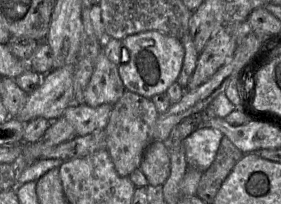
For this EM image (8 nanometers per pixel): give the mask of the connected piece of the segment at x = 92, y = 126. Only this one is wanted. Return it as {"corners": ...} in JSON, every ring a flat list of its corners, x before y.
{"corners":[[70,104,62,117,75,129,78,136,85,136,94,131,104,130,108,124,113,105,102,104,90,107,86,104]]}

